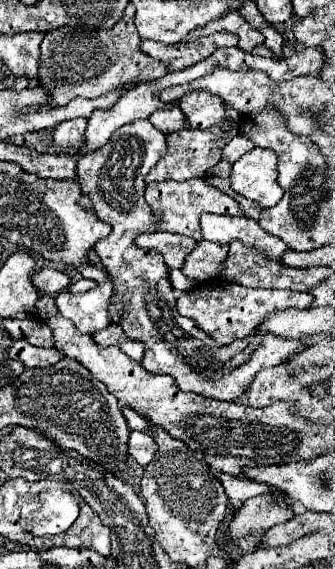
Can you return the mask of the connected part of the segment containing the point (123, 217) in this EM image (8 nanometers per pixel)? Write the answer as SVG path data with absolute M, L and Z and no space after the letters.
M136 120L114 132L108 144L94 154L78 156L76 174L80 180L80 188L94 202L96 216L112 226L110 236L98 240L94 246L104 270L110 274L114 284L110 318L114 324L122 326L128 338L146 344L146 352L140 364L150 374L168 374L176 380L180 390L196 392L204 398L232 402L240 398L244 390L248 390L258 370L288 362L288 358L302 352L306 344L298 338L290 340L270 332L260 334L260 344L254 348L250 360L226 374L224 364L234 358L236 352L242 352L246 346L250 346L254 336L234 340L226 346L216 346L216 342L208 334L198 330L194 320L178 314L176 294L168 282L168 266L164 264L164 258L154 250L140 250L132 244L138 234L154 232L154 218L150 206L144 200L144 176L164 154L166 136L148 120Z

